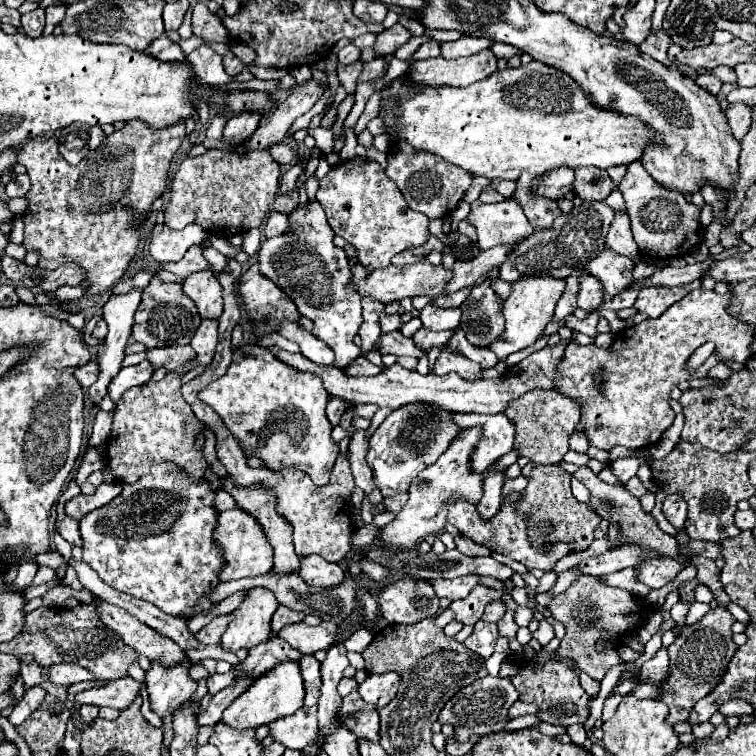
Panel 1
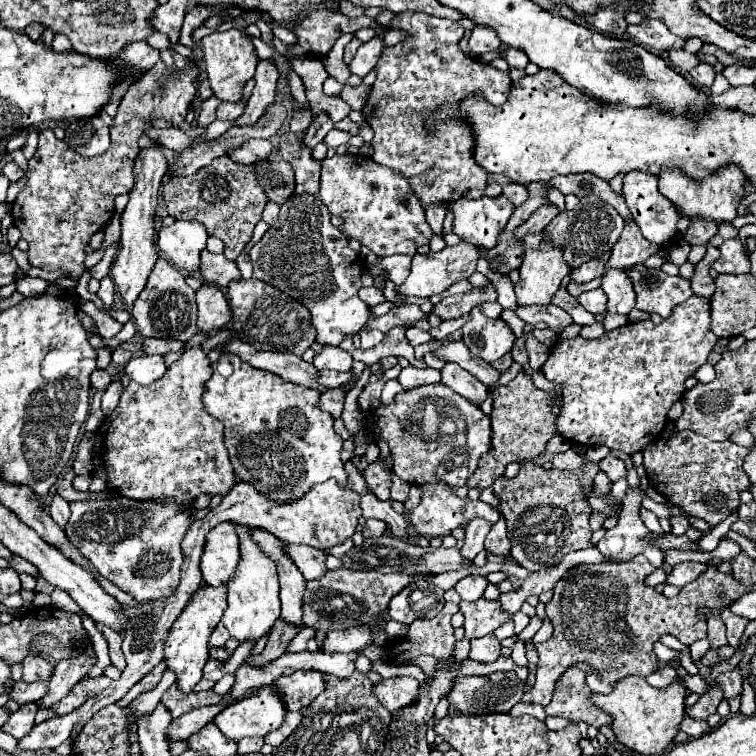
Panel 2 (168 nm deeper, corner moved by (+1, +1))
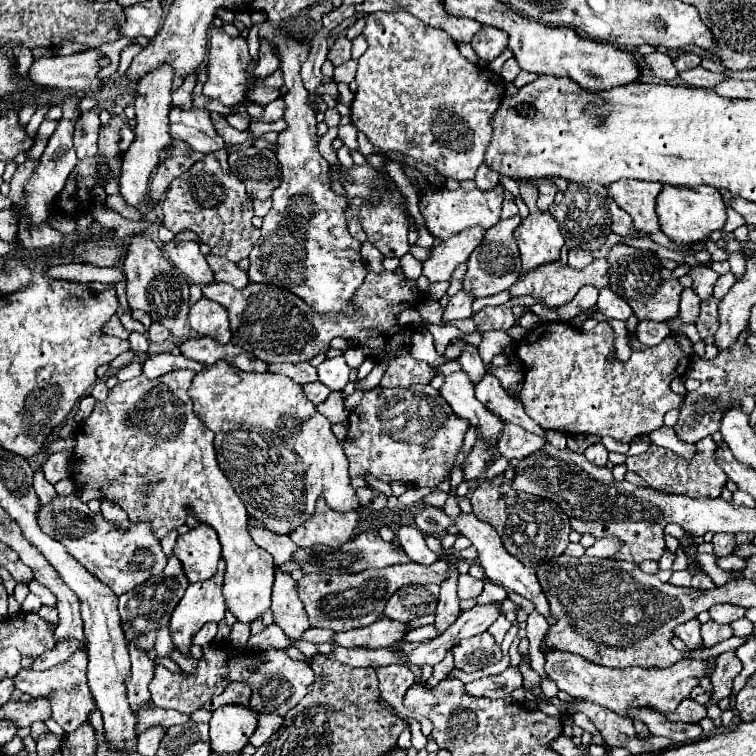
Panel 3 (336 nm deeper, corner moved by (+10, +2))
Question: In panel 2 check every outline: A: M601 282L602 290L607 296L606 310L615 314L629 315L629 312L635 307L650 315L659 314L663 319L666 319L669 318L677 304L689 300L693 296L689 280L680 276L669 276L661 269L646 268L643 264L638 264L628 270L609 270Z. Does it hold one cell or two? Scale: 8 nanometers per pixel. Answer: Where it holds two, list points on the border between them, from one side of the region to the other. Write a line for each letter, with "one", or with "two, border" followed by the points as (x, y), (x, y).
A: two, border (627, 270), (626, 273), (635, 293), (635, 306)

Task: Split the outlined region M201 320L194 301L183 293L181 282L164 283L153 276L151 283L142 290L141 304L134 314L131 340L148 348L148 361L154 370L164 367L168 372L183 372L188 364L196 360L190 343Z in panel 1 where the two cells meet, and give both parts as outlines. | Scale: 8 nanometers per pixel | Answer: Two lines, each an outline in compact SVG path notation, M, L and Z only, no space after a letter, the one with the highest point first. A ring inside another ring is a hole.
M153 276L151 283L142 290L141 304L134 314L131 340L143 343L148 349L187 346L201 320L194 301L183 293L181 282L164 283Z
M190 345L147 349L148 361L154 370L164 367L168 372L183 372L188 364L196 360L196 353Z

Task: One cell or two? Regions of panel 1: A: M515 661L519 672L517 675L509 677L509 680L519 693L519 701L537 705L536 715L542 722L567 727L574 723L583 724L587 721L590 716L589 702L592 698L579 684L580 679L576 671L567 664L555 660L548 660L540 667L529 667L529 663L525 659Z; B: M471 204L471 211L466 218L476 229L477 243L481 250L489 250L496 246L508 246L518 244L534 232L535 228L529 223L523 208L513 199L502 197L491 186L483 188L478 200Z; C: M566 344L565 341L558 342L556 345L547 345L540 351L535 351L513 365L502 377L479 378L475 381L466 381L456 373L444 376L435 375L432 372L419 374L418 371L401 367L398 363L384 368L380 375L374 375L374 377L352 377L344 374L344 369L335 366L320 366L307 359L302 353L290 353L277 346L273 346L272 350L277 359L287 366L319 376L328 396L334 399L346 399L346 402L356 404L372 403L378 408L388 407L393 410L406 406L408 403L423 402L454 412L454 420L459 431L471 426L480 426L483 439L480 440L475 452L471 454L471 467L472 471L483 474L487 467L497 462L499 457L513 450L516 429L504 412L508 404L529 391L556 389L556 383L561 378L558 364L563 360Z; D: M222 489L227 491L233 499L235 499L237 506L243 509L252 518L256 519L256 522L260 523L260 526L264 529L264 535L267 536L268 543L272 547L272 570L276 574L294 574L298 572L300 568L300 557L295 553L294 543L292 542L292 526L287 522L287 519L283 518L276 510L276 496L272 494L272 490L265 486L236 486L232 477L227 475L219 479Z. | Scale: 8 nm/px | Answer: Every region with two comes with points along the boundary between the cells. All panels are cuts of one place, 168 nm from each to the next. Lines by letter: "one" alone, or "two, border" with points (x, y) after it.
A: one
B: two, border (505, 198), (491, 203), (477, 200)
C: two, border (504, 412), (479, 412), (454, 413)
D: one

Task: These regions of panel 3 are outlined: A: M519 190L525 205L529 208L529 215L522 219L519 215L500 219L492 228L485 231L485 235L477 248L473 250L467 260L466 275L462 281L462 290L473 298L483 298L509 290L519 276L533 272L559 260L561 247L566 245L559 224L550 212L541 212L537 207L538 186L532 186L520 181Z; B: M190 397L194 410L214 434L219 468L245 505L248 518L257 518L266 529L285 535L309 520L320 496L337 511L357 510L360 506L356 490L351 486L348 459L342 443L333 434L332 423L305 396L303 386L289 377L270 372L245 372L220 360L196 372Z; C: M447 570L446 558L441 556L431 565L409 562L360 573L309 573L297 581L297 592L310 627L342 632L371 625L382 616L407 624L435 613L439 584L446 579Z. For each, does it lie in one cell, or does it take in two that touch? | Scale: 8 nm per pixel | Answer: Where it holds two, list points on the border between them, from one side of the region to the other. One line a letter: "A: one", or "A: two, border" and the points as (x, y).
A: two, border (522, 219), (512, 233), (518, 248), (520, 271), (522, 273)
B: one
C: two, border (438, 584), (423, 585), (411, 583), (401, 586), (385, 602), (382, 611), (383, 615)

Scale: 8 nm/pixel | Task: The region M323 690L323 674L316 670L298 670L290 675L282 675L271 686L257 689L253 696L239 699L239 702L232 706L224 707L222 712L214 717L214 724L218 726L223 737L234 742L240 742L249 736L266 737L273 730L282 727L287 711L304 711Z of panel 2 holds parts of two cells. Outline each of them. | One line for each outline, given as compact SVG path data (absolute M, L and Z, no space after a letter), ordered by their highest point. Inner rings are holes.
M316 670L282 675L271 687L281 694L287 711L304 711L325 690L323 674Z
M271 686L257 689L249 698L239 699L232 706L224 707L214 717L223 737L240 742L249 736L266 737L282 727L287 710L281 694Z

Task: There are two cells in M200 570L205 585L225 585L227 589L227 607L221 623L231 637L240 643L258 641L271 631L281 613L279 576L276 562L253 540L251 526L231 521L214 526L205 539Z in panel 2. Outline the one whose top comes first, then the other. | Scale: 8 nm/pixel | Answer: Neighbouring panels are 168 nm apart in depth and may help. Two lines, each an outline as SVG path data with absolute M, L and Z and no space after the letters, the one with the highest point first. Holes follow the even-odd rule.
M224 521L208 532L200 570L203 583L212 587L221 587L234 576L240 557L240 541L233 523Z
M233 523L240 541L240 557L234 576L225 584L227 589L227 607L221 623L227 628L230 636L241 643L258 641L279 619L281 601L279 599L279 576L276 562L263 552L251 536L251 526Z

